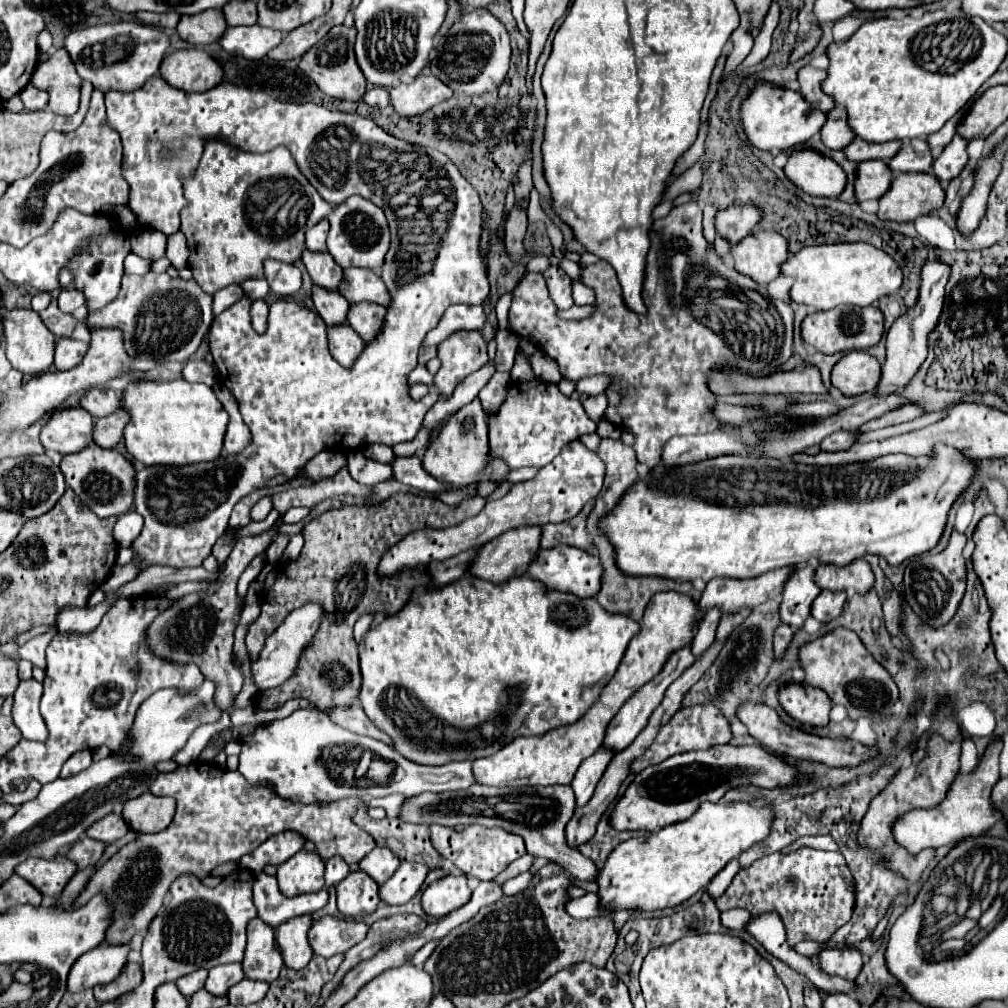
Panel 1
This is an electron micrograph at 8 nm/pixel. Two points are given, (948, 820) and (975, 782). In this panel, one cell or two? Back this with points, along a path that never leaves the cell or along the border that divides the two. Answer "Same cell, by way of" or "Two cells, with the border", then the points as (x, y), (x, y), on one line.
Same cell, by way of (965, 803)

